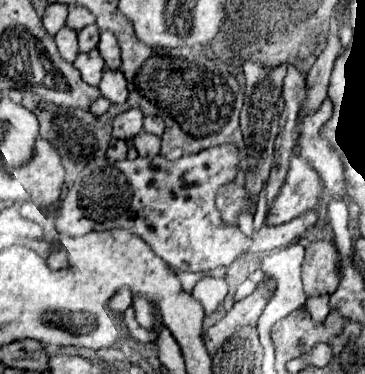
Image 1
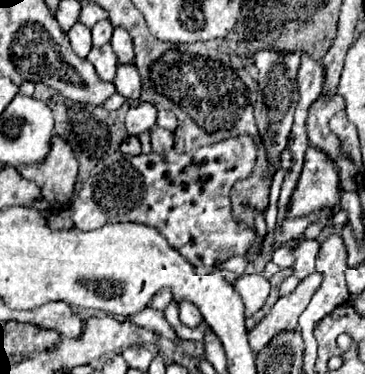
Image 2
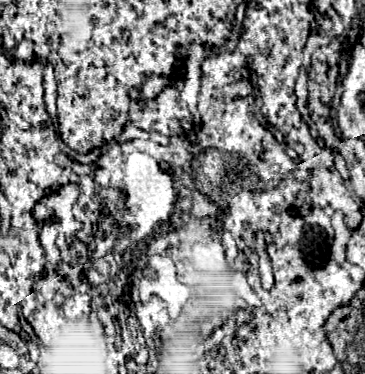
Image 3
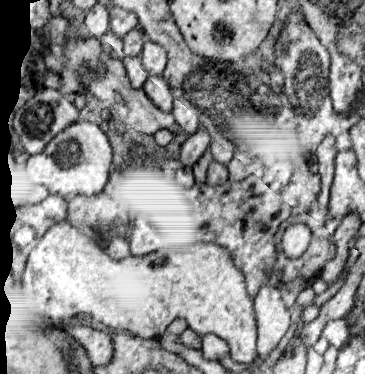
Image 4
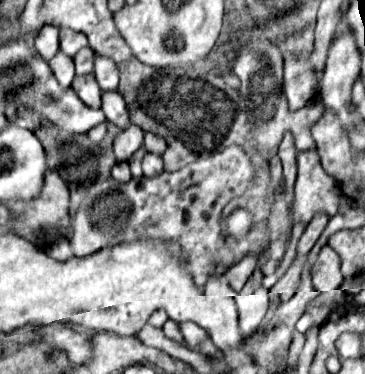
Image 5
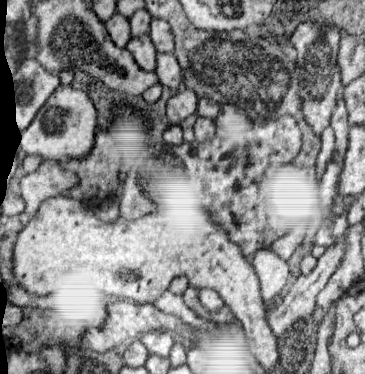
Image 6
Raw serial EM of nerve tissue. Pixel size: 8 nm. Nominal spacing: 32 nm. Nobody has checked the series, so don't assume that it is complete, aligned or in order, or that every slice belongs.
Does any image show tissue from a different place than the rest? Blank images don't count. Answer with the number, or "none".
3

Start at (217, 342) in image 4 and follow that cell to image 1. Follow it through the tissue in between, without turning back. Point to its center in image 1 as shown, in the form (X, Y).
(144, 312)

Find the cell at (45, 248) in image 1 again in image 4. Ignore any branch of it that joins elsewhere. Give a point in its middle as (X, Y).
(53, 209)

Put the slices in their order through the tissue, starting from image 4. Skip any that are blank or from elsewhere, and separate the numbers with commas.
4, 5, 6, 2, 1

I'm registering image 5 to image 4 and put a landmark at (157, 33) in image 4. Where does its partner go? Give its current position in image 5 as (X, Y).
(107, 50)

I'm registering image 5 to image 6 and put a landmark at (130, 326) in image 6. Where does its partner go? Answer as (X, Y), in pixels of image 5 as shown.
(111, 360)

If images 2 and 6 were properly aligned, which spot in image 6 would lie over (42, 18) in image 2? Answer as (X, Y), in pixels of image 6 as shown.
(79, 9)

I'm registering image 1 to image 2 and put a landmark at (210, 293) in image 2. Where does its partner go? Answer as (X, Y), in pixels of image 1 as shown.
(168, 295)

